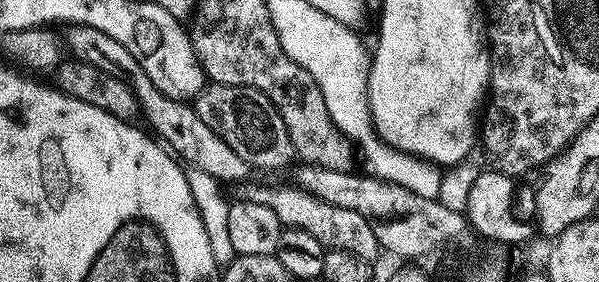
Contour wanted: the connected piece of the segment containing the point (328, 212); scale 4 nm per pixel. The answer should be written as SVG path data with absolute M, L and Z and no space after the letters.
M292 187L292 189L261 190L257 193L257 199L263 205L267 205L277 215L277 219L283 226L293 229L304 229L317 239L317 243L323 245L324 250L340 249L349 251L368 263L375 263L381 257L381 250L377 243L377 235L373 235L373 227L361 219L355 211L345 211L343 207L333 207L304 192L303 189Z

